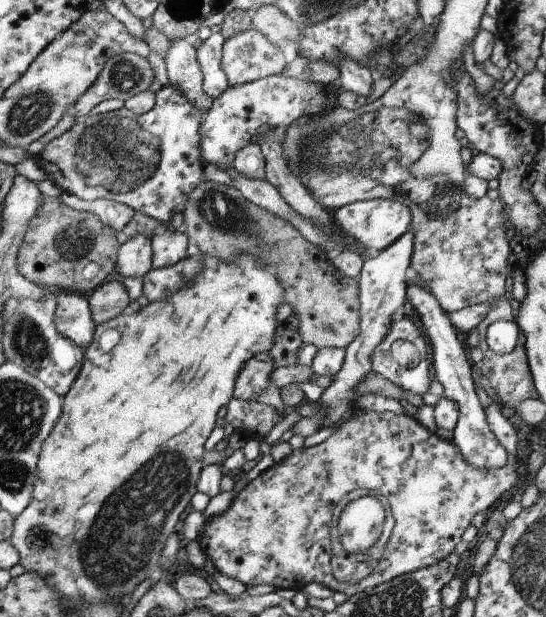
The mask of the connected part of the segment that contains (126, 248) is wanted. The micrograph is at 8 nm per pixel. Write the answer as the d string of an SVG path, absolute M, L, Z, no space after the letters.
M137 234L133 238L122 239L118 251L118 262L116 269L119 275L128 278L131 276L147 275L152 270L152 245L151 240L154 234Z

